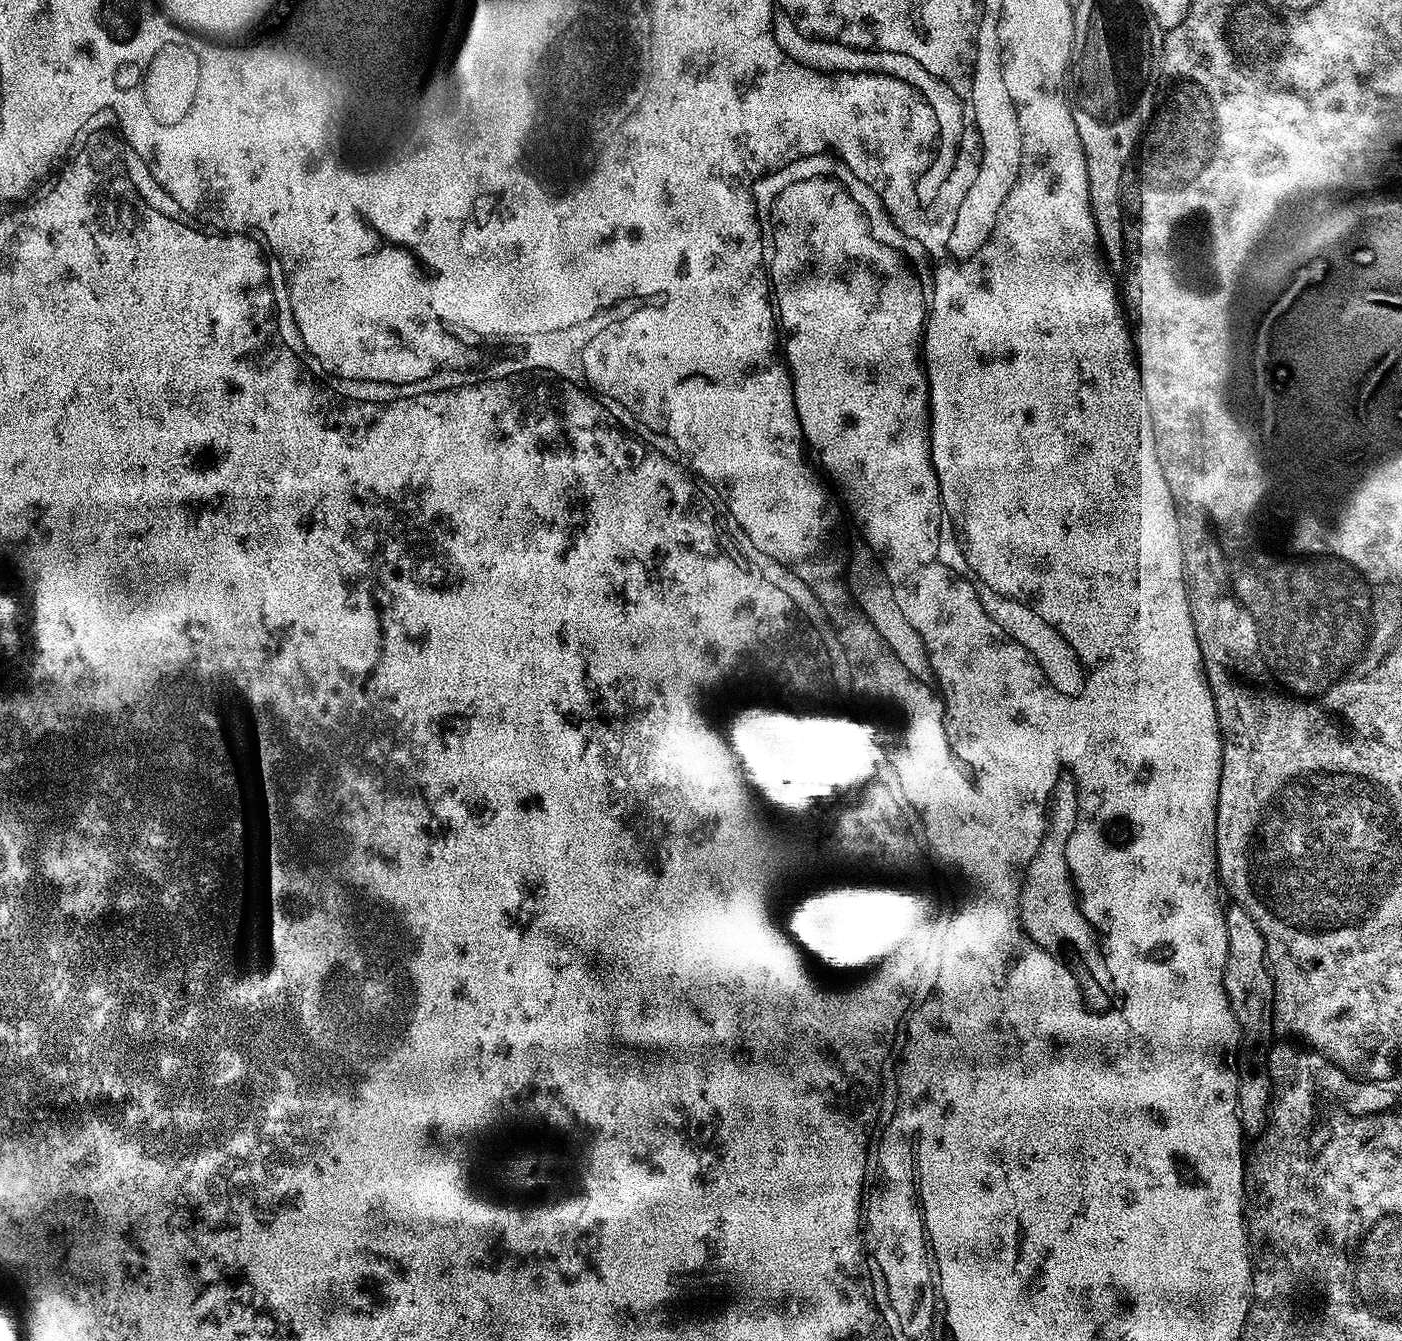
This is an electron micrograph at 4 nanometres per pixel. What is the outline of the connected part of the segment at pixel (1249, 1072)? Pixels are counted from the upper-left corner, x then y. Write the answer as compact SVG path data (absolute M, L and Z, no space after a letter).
M1232 906L1225 911L1224 917L1228 931L1228 957L1224 971L1224 985L1242 1037L1242 1051L1238 1056L1238 1061L1240 1060L1240 1064L1238 1063L1240 1126L1244 1130L1245 1137L1259 1138L1270 1127L1270 1105L1274 1083L1267 1066L1268 1049L1274 1040L1272 973L1268 970L1268 955L1264 949L1264 939L1258 926L1254 926L1254 920L1250 918L1250 914Z

